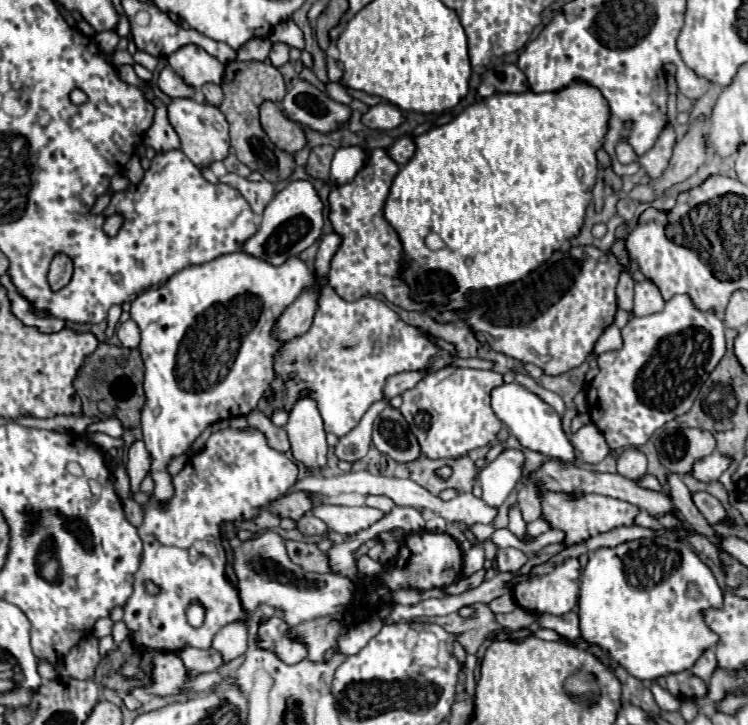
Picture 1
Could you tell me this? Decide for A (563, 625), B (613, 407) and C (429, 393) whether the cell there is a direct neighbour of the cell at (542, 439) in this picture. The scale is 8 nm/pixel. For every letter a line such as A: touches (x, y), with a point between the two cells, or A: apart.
A: apart
B: apart
C: touches (492, 407)

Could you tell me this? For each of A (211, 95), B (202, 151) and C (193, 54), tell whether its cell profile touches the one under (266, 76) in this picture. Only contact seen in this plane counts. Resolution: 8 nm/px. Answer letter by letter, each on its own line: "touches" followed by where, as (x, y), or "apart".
A: touches (222, 95)
B: touches (228, 127)
C: touches (222, 75)

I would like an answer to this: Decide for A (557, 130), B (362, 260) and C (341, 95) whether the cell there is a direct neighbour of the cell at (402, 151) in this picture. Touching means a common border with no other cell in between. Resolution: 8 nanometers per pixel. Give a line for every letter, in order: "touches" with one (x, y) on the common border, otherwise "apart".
A: touches (414, 152)
B: touches (391, 158)
C: apart

